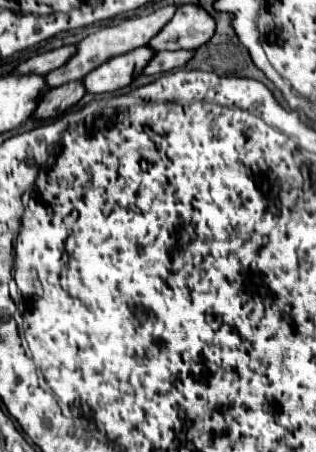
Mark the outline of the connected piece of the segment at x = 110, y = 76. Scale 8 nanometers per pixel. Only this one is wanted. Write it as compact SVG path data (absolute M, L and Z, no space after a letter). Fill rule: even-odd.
M146 47L112 57L104 65L88 73L88 77L82 77L86 93L94 93L94 95L112 93L126 87L134 77L142 73L142 69L148 65L152 57L154 57L154 51Z

